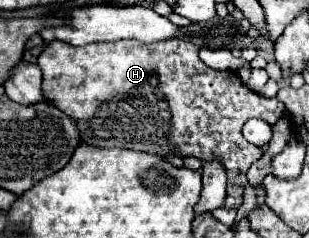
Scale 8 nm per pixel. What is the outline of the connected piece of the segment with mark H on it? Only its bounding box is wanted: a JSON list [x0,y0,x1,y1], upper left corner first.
[37,39,285,209]

